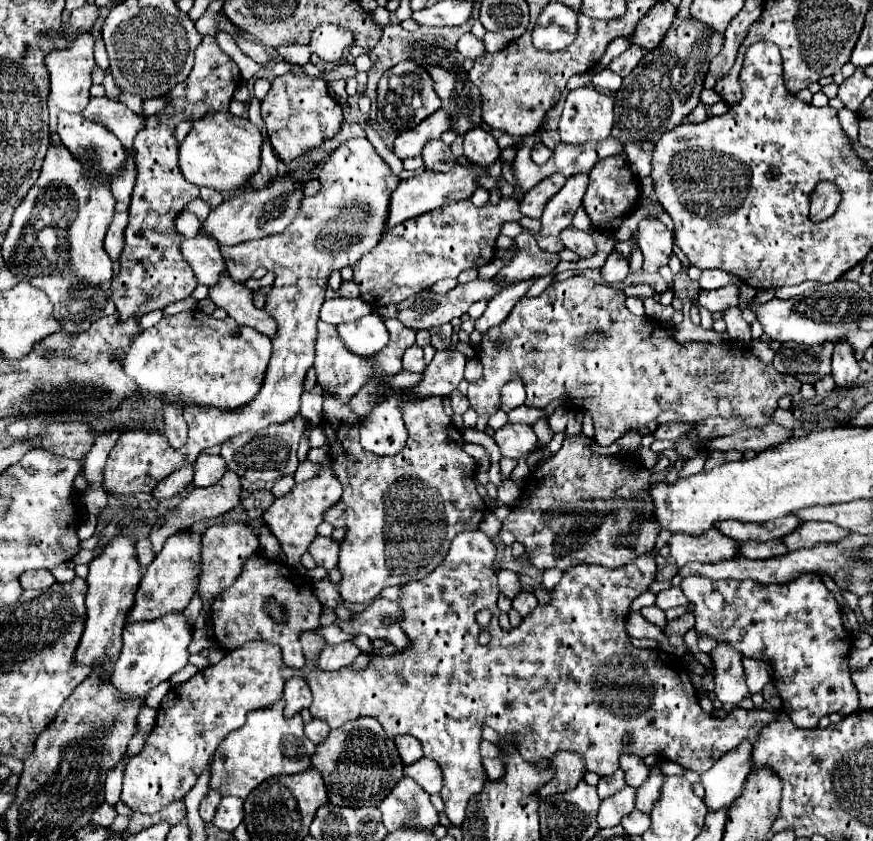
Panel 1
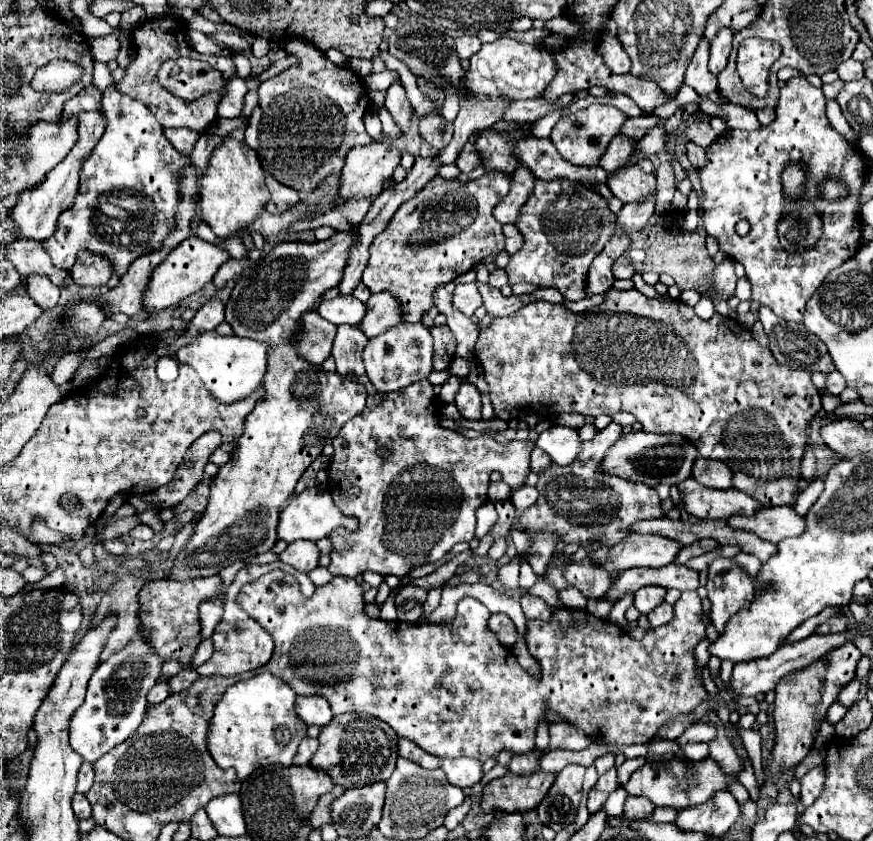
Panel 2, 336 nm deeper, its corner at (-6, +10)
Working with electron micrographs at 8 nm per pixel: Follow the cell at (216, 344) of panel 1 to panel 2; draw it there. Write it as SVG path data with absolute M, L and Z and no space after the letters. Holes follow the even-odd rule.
M215 331L199 335L191 345L179 349L177 361L193 367L201 377L207 391L223 403L235 403L249 397L263 381L265 365L267 365L267 343L255 339L241 339L241 337L223 337Z

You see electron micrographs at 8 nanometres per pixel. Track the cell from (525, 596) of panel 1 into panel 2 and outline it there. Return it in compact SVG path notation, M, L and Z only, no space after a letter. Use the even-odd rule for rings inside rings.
M529 593L521 595L521 607L527 619L541 619L541 621L549 621L551 617L551 609L547 607L547 603L541 597L533 597Z

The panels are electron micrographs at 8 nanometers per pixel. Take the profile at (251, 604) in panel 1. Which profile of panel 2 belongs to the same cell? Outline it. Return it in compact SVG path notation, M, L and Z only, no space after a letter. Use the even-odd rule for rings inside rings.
M275 561L275 563L269 563L269 565L251 565L251 567L243 567L235 581L229 585L227 589L227 595L225 595L225 613L223 613L223 619L219 621L219 625L215 627L211 639L213 639L213 655L209 661L205 661L203 665L199 665L195 671L199 677L213 677L213 675L239 675L243 671L251 671L251 669L257 669L257 667L263 667L269 659L271 659L271 653L273 653L273 637L269 635L269 631L265 631L253 617L245 615L245 611L241 609L241 605L237 603L237 595L241 591L241 587L273 569L281 569L289 575L293 575L303 591L305 597L311 597L315 593L315 585L311 583L311 579L305 575L305 573L299 573L295 569L291 569L289 565L283 565L281 561Z

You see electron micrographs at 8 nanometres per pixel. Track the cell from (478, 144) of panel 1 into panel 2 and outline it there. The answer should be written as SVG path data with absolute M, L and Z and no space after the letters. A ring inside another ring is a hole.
M467 143L467 145L463 147L463 151L459 153L459 157L457 157L455 165L459 167L459 171L461 171L461 173L471 173L475 167L479 167L479 165L481 165L479 161L481 161L481 159L477 157L477 151L475 151L473 143Z

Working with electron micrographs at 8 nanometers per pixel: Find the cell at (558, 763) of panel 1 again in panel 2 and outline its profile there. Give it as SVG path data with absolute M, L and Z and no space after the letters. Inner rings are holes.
M537 771L531 775L507 773L505 777L493 779L483 787L483 797L479 805L483 811L525 813L539 805L553 781L555 773L545 771Z

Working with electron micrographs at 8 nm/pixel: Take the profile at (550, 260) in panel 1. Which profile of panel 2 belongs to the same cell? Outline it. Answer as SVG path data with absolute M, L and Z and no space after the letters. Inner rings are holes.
M467 283L467 285L457 285L455 287L453 307L459 309L463 315L473 317L475 309L481 307L481 305L483 305L483 301L481 301L481 295L479 295L475 283Z

